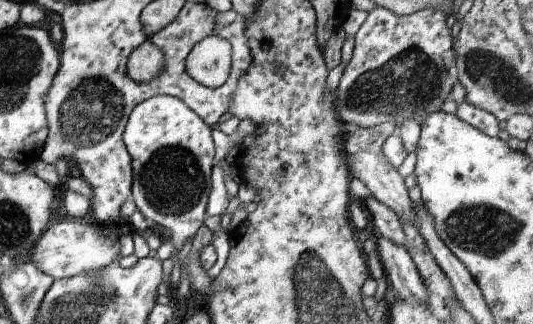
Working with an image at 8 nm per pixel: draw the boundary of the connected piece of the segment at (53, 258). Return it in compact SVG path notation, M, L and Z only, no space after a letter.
M68 217L64 222L58 222L42 232L38 242L29 253L28 259L34 266L38 266L38 270L46 272L55 280L68 279L81 273L92 273L94 270L111 267L121 260L121 245L114 236L100 232L106 226L78 222Z

